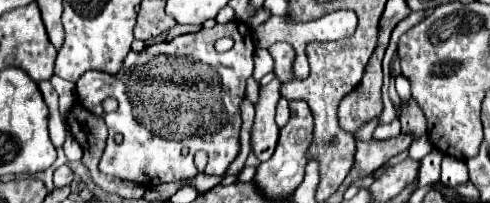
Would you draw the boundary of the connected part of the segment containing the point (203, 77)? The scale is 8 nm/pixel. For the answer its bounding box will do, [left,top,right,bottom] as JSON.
[76,22,254,186]

